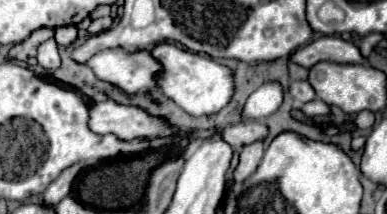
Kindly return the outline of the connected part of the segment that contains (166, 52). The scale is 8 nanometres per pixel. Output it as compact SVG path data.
M161 43L155 45L155 59L163 63L163 79L159 79L159 87L169 97L175 101L179 107L183 107L189 115L211 115L219 113L235 93L235 75L229 67L213 61L207 55L199 55L187 49L181 49L171 43Z

